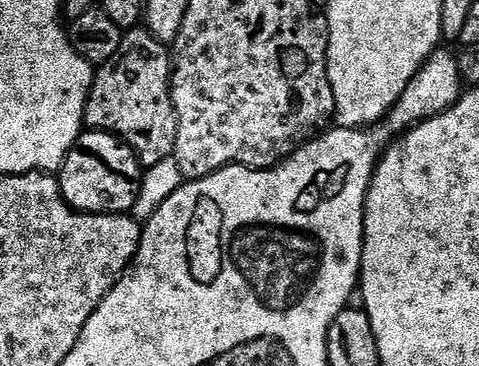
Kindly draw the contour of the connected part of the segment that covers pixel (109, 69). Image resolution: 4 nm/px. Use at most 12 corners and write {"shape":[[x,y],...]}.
{"shape":[[128,30],[94,72],[85,125],[142,166],[179,131],[166,42]]}

